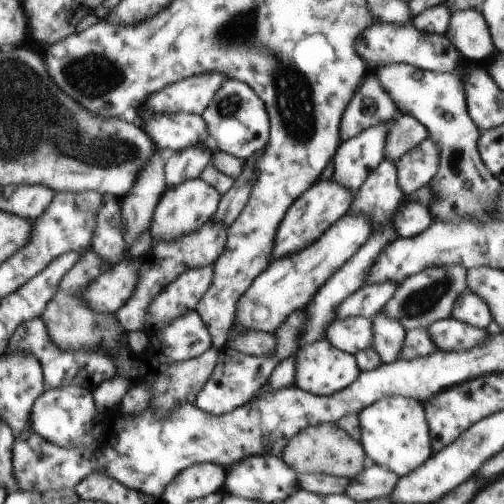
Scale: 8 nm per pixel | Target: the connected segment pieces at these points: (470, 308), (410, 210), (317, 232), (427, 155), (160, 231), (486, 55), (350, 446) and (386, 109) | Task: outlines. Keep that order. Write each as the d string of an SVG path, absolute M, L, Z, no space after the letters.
M468 291L456 298L456 304L452 308L452 318L474 326L474 328L490 329L494 327L492 314L486 302L480 296Z
M418 202L400 203L394 218L397 233L404 238L418 236L432 223L433 220L429 208L418 204Z
M318 179L287 210L280 226L278 226L278 230L276 230L276 238L274 238L274 248L272 248L270 262L276 262L276 260L280 260L284 256L290 256L290 254L296 254L296 252L308 248L334 222L338 222L340 218L348 213L352 202L354 202L354 196L352 196L352 192L346 186L334 182L332 179Z
M426 138L396 162L398 186L404 195L428 185L440 166L440 148Z
M201 178L190 179L172 187L168 187L162 194L162 198L156 204L151 222L150 234L152 236L152 245L160 240L172 242L182 238L184 234L190 234L204 226L206 222L213 220L216 214L220 196L210 184L206 184Z
M481 11L453 12L446 36L465 62L484 65L496 53L492 35Z
M322 423L301 430L291 438L280 458L298 474L327 474L350 479L369 463L361 443L352 440L337 423Z
M368 72L368 78L358 86L342 114L340 138L347 141L362 134L370 126L391 123L400 115L402 112L398 110L398 104L386 94L380 80Z

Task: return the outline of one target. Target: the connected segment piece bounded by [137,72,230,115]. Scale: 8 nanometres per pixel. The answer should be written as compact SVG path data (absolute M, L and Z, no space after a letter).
M208 72L185 78L176 84L154 92L141 107L150 114L192 113L201 115L220 90L220 86L230 80L222 72Z

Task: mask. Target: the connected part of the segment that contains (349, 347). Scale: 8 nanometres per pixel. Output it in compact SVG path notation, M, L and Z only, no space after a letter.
M363 316L334 320L326 328L325 337L332 346L355 355L372 347L372 320Z

